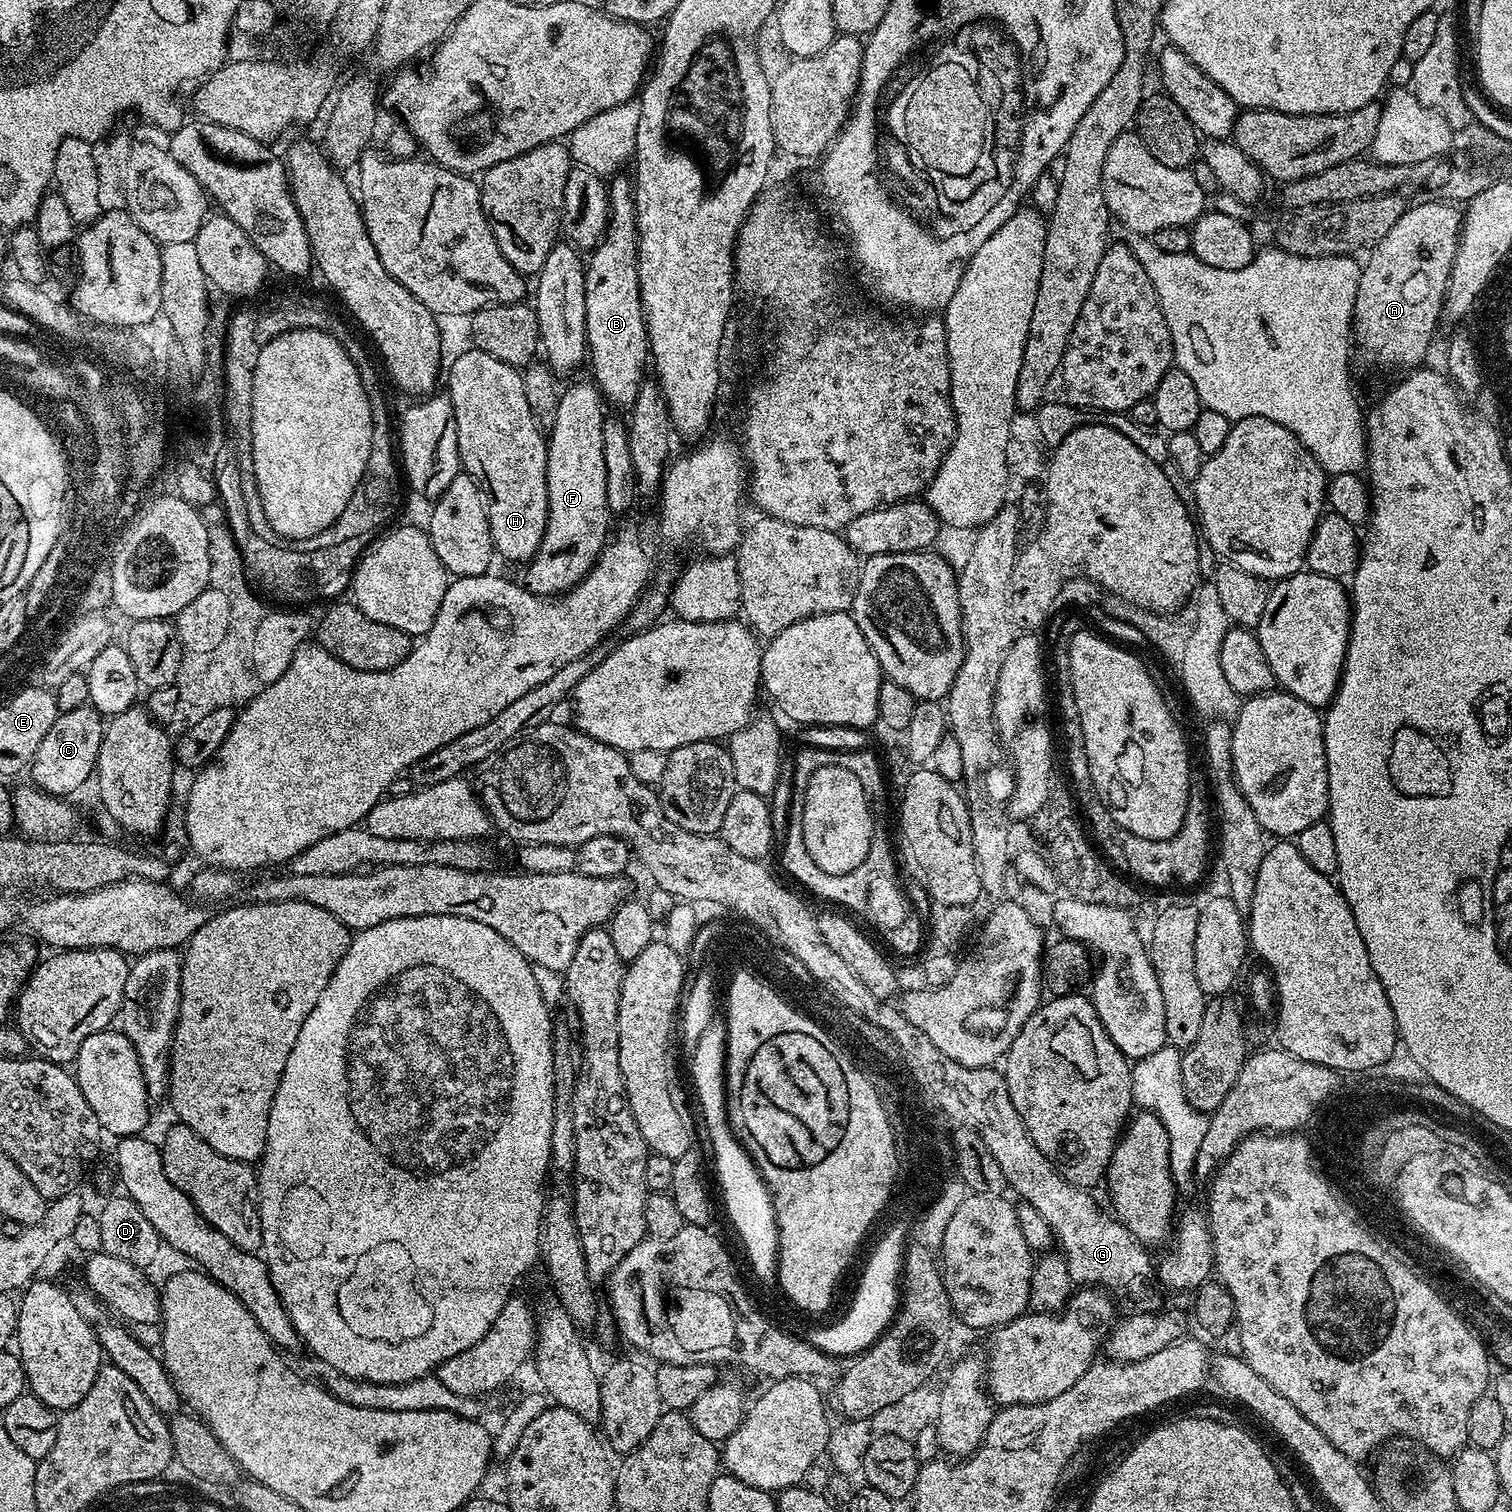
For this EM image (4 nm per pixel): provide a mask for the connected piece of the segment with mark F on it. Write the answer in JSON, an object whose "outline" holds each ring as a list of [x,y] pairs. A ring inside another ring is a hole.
{"outline":[[[585,378],[580,380],[577,384],[572,384],[563,389],[560,394],[560,401],[558,402],[558,418],[554,418],[554,426],[547,433],[546,439],[548,442],[548,457],[546,458],[546,482],[548,483],[548,521],[546,522],[546,530],[544,537],[540,543],[540,548],[536,551],[535,556],[527,563],[528,573],[522,577],[523,583],[526,585],[528,591],[533,592],[535,596],[547,596],[549,598],[559,598],[565,592],[579,582],[582,578],[586,578],[588,573],[592,571],[592,567],[600,559],[600,551],[610,539],[610,531],[608,527],[614,523],[614,517],[610,506],[606,502],[606,462],[602,459],[602,426],[606,419],[606,401],[600,394],[600,389],[596,387],[591,379]]]}

